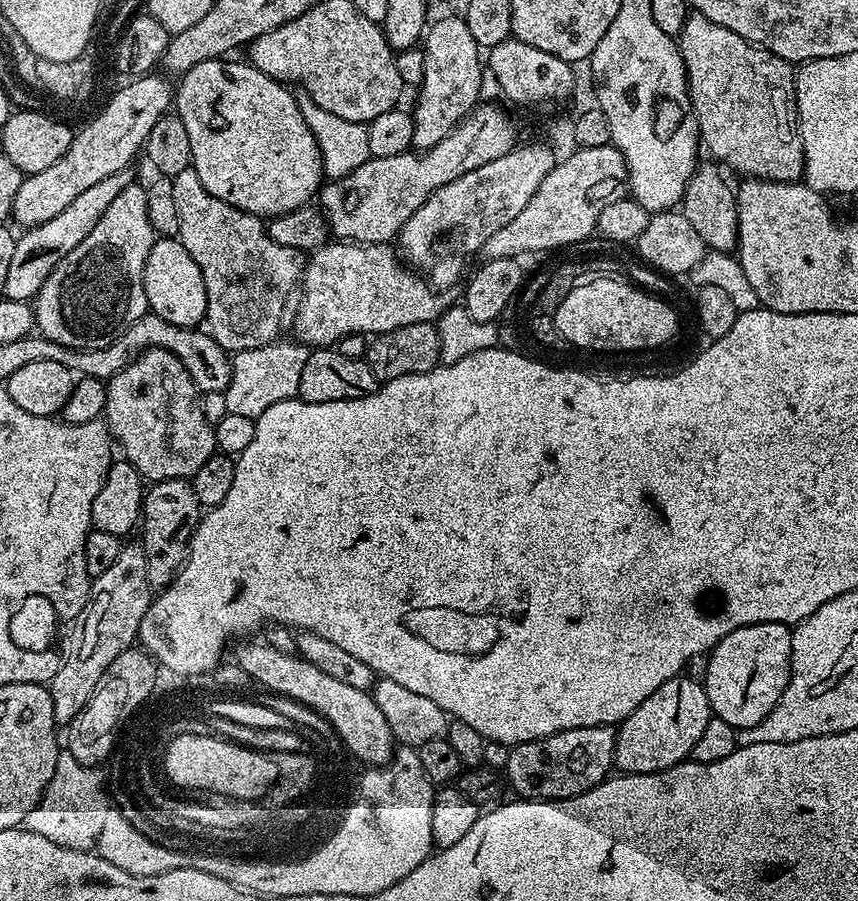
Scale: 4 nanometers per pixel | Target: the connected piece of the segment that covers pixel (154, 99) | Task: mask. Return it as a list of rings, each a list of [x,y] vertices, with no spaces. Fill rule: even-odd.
[[[149,74],[129,79],[125,88],[120,88],[104,104],[104,109],[72,137],[70,150],[54,162],[54,166],[46,166],[46,170],[38,170],[25,175],[18,194],[14,194],[14,206],[11,219],[27,230],[42,222],[50,222],[50,218],[62,214],[78,194],[90,190],[102,178],[110,178],[110,174],[118,174],[129,167],[128,163],[137,155],[141,155],[150,130],[154,130],[154,122],[165,115],[174,104],[174,84],[163,75]]]

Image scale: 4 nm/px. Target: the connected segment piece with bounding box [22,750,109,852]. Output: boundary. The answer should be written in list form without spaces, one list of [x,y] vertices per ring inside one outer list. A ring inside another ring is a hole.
[[[64,750],[58,758],[58,766],[54,766],[54,778],[50,778],[38,806],[26,814],[22,826],[28,832],[42,834],[42,838],[50,842],[58,842],[58,846],[90,852],[96,847],[108,810],[92,772],[84,772],[84,765],[73,761],[71,754]]]

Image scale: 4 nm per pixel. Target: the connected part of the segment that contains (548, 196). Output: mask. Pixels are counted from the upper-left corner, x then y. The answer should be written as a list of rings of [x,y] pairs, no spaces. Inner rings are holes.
[[[611,143],[590,149],[577,147],[573,151],[565,160],[563,157],[556,168],[550,170],[550,174],[546,174],[546,178],[542,178],[542,186],[538,186],[530,202],[526,202],[525,208],[519,212],[518,218],[506,222],[506,226],[502,226],[498,234],[490,236],[483,251],[487,259],[524,258],[527,252],[548,252],[551,248],[564,248],[567,244],[576,244],[579,240],[586,239],[591,232],[597,231],[596,223],[606,206],[629,195],[626,162]]]

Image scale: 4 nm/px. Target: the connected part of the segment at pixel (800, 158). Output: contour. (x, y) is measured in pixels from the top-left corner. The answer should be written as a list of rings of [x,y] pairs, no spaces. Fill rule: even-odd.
[[[692,12],[687,20],[686,26],[682,26],[682,34],[678,38],[680,53],[682,54],[682,62],[686,70],[686,78],[688,79],[688,97],[692,103],[692,109],[696,115],[698,122],[698,130],[700,131],[700,139],[703,147],[708,148],[708,152],[713,161],[719,162],[725,169],[733,168],[736,172],[741,172],[741,177],[755,178],[757,180],[787,180],[796,182],[803,177],[804,174],[804,143],[800,137],[800,121],[796,115],[796,74],[797,69],[789,64],[787,60],[778,58],[778,54],[767,52],[765,48],[761,48],[759,44],[752,44],[746,38],[742,38],[738,34],[734,34],[734,30],[726,30],[726,26],[718,26],[718,22],[710,22],[710,18],[706,18],[702,14]]]

